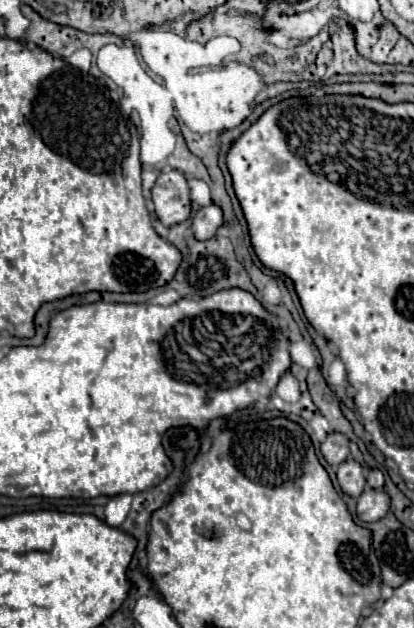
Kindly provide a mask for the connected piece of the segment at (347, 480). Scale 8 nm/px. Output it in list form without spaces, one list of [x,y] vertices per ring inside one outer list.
[[[346,459],[344,463],[340,463],[338,467],[338,485],[340,489],[350,495],[350,497],[360,497],[364,485],[366,485],[366,479],[364,479],[364,473],[362,473],[362,467],[360,463],[356,463],[354,459]]]

